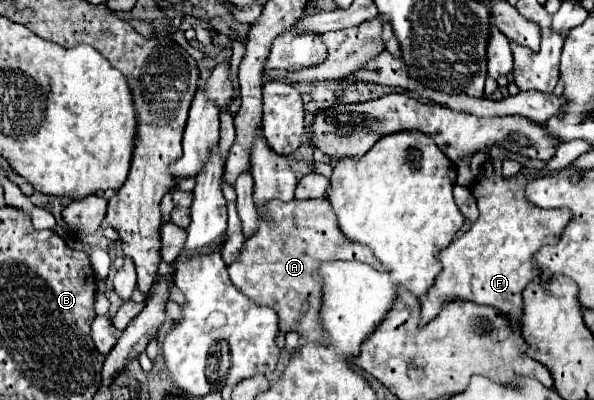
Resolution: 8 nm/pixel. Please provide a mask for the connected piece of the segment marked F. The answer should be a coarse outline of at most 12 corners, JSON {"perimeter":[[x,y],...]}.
{"perimeter":[[487,160],[479,218],[439,252],[419,328],[447,302],[497,308],[521,330],[533,254],[571,212],[525,202],[529,182]]}

